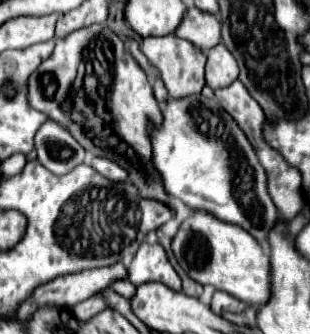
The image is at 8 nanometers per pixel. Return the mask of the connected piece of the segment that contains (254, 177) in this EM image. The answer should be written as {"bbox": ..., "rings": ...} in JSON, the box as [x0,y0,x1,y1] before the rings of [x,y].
{"bbox":[151,96,279,244],"rings":[[[193,96],[193,98],[169,98],[163,108],[163,124],[153,130],[151,134],[153,142],[153,164],[157,166],[165,190],[169,196],[179,198],[193,210],[205,210],[213,214],[215,218],[241,226],[247,230],[259,244],[265,244],[271,230],[279,222],[279,210],[273,206],[273,200],[269,198],[265,190],[265,170],[259,164],[253,146],[241,134],[241,128],[217,106],[217,102],[205,98],[205,96]]]}

